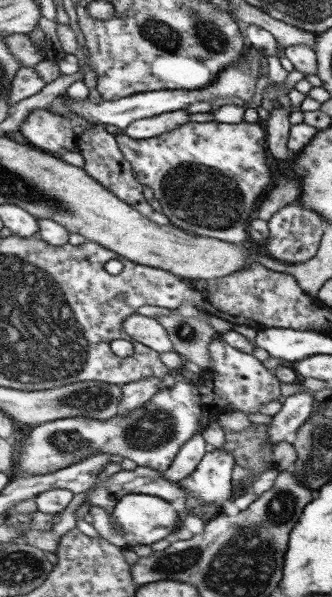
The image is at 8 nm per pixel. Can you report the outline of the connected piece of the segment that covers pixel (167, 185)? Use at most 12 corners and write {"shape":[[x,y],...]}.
{"shape":[[264,128],[114,132],[169,224],[248,237],[271,166]]}

